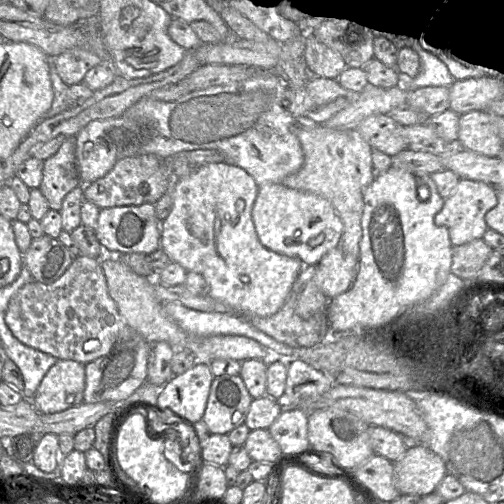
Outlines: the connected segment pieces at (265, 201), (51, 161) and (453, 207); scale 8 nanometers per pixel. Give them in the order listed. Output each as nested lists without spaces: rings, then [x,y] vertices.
[[[282,183],[259,186],[252,220],[258,239],[265,248],[297,258],[305,266],[316,266],[328,251],[341,244],[343,223],[333,205],[321,196]]]
[[[67,136],[57,152],[44,160],[43,178],[39,189],[49,208],[60,212],[65,196],[80,184],[75,136]]]
[[[460,178],[452,194],[445,199],[443,208],[435,215],[437,226],[446,227],[453,246],[460,246],[483,238],[488,226],[485,216],[498,204],[498,190],[482,181]]]

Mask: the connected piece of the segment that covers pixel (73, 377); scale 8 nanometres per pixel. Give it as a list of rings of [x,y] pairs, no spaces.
[[[58,359],[44,376],[31,401],[39,412],[61,412],[81,404],[84,389],[85,364]]]

